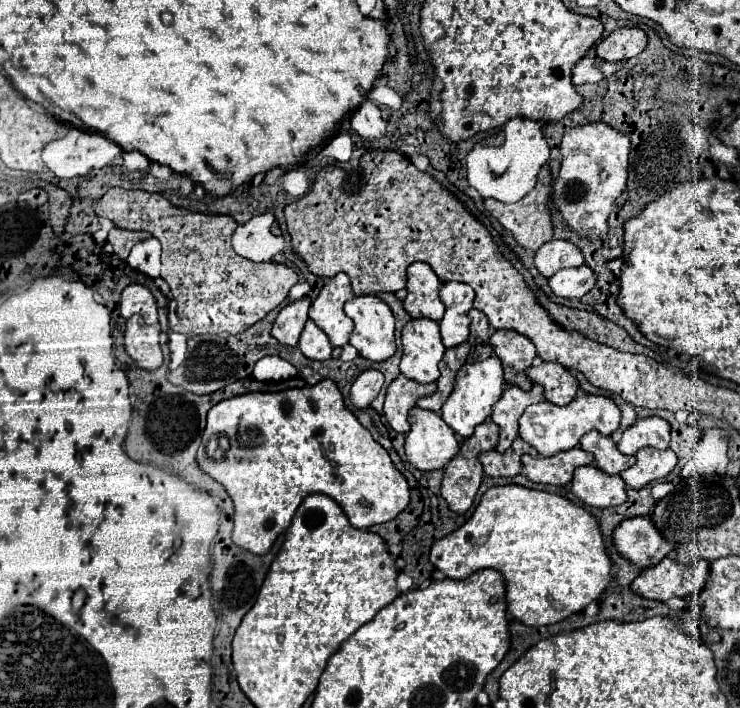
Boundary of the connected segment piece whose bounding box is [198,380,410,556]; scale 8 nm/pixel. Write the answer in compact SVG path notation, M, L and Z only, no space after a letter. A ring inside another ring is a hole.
M332 380L276 394L250 392L218 402L208 412L202 446L198 448L198 466L220 482L234 500L232 540L242 550L258 556L266 554L274 540L290 526L296 508L308 494L320 492L334 498L350 524L360 530L394 520L410 502L406 478L394 468L388 452L374 442L370 432L344 406L344 398ZM214 436L226 436L230 440L230 448L222 460L212 460L206 454L208 440Z

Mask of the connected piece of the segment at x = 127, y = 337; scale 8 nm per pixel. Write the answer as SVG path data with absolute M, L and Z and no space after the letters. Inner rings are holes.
M138 314L128 318L124 332L124 348L128 356L142 370L156 370L162 366L160 324L146 324Z

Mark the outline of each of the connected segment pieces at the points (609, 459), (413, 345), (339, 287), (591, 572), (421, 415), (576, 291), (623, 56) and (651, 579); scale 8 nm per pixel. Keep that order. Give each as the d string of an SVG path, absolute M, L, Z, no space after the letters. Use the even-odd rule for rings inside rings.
M588 432L586 436L582 436L580 448L594 454L594 466L606 474L620 474L636 462L634 456L620 454L612 436L602 436L598 432Z
M410 320L402 330L402 362L400 372L420 384L436 382L440 376L438 364L446 352L440 330L434 320Z
M336 274L326 282L326 286L320 290L318 298L310 306L310 318L316 322L318 328L326 332L332 346L344 346L348 344L350 332L354 328L354 322L344 314L344 302L352 300L354 292L350 288L350 280L346 274Z
M494 486L486 490L472 518L432 546L430 562L452 580L464 580L478 570L496 568L506 578L508 612L526 626L556 624L582 612L590 602L600 598L614 578L612 560L606 552L598 520L586 508L564 496L524 486Z
M412 408L410 426L406 434L406 458L418 470L444 468L458 454L460 442L440 414Z
M588 266L564 268L556 272L548 282L552 292L560 298L582 298L594 288L596 274Z
M618 28L602 38L596 46L598 58L606 62L620 62L638 56L646 48L646 34L640 28Z
M664 558L660 564L644 570L634 582L632 590L644 598L666 602L674 596L694 596L706 588L710 564L696 560L680 564L672 558Z

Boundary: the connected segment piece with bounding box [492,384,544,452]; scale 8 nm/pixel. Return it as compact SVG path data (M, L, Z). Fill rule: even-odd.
M508 386L502 394L502 398L492 408L492 420L500 426L500 438L498 438L498 452L506 452L514 438L518 436L518 418L526 410L526 406L542 402L544 392L542 386L532 386L530 392L520 390L518 386Z

